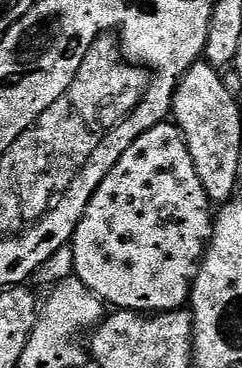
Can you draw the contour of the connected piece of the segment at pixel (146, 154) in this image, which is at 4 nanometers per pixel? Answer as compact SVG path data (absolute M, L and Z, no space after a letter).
M173 123L157 125L148 131L144 131L144 135L140 135L135 139L132 147L128 147L128 151L124 151L124 155L120 155L120 159L114 164L112 171L108 171L108 175L92 195L84 215L74 228L72 238L72 250L74 249L73 276L80 278L84 283L84 287L88 287L93 291L107 306L114 305L110 307L115 310L133 311L143 315L171 313L173 309L183 308L190 300L190 286L194 284L194 276L198 273L198 262L202 260L202 255L206 251L211 228L212 203L204 191L204 186L200 183L200 175L196 175L196 163L192 163L192 155L188 151L184 135L178 130L178 126Z

